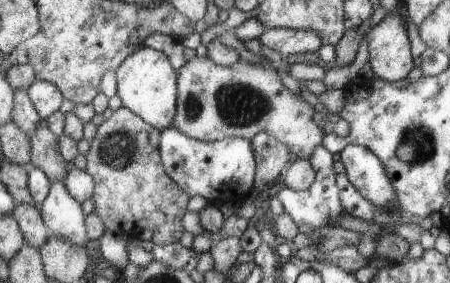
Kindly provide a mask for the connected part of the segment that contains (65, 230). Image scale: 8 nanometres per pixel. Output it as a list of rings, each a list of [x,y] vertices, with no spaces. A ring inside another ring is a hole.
[[[53,182],[45,200],[38,206],[48,236],[61,236],[87,250],[87,228],[82,202],[77,202],[63,182]]]

